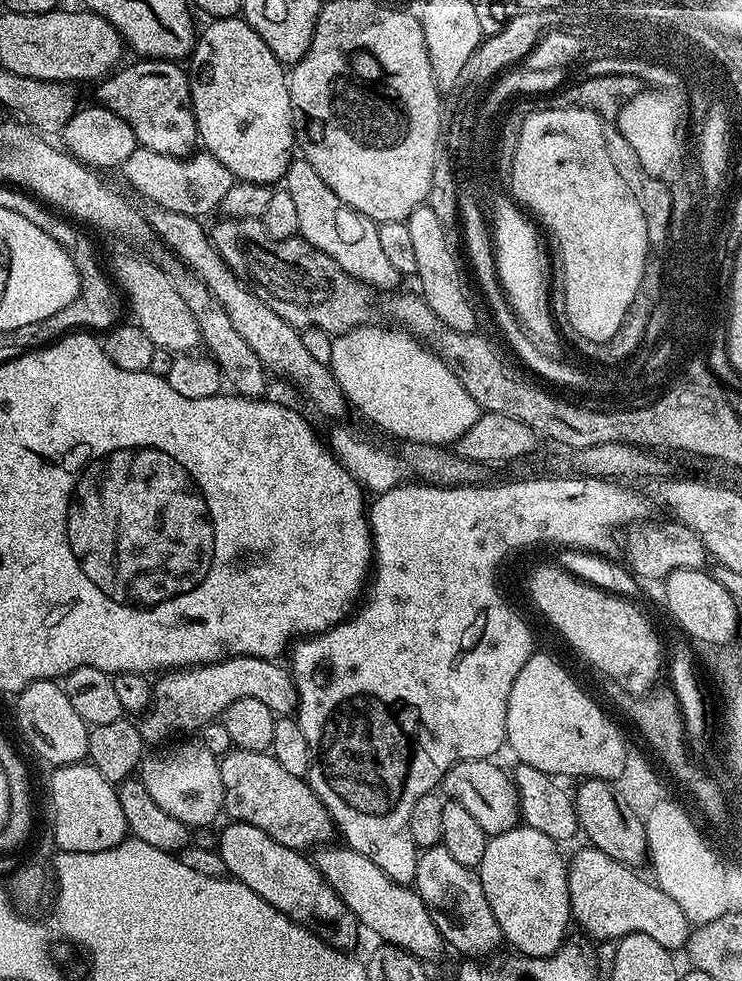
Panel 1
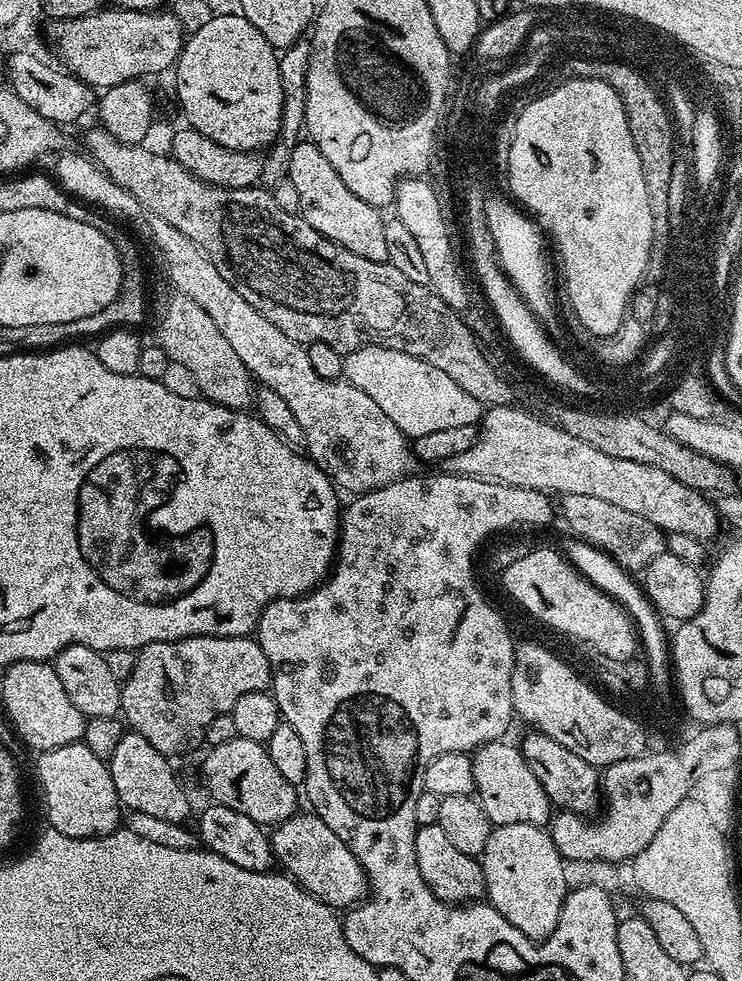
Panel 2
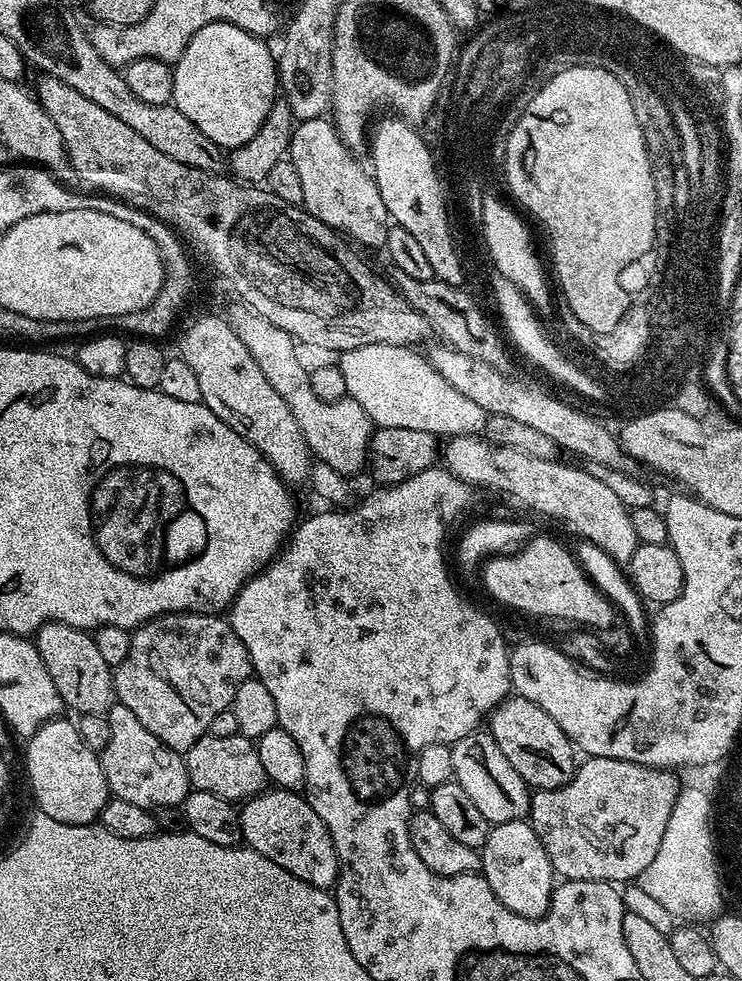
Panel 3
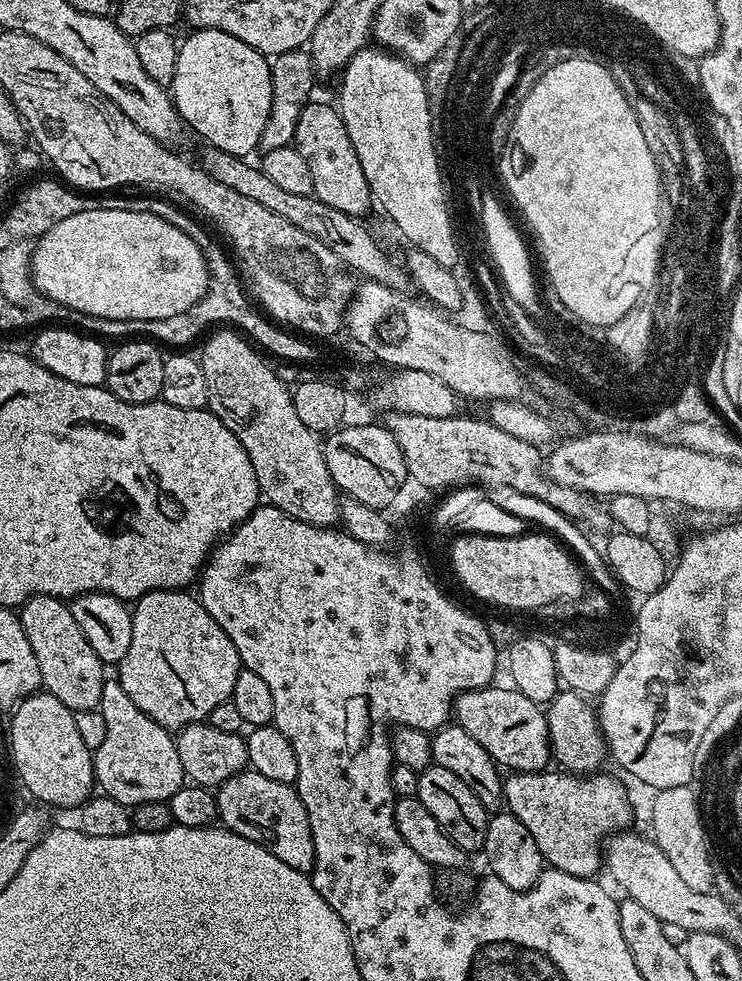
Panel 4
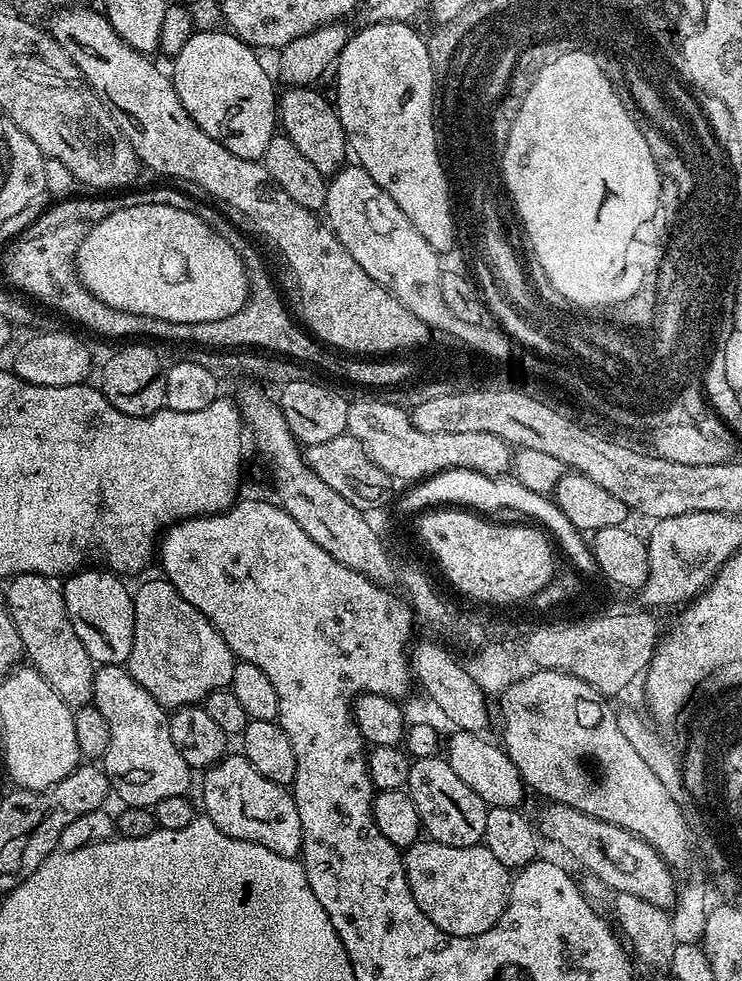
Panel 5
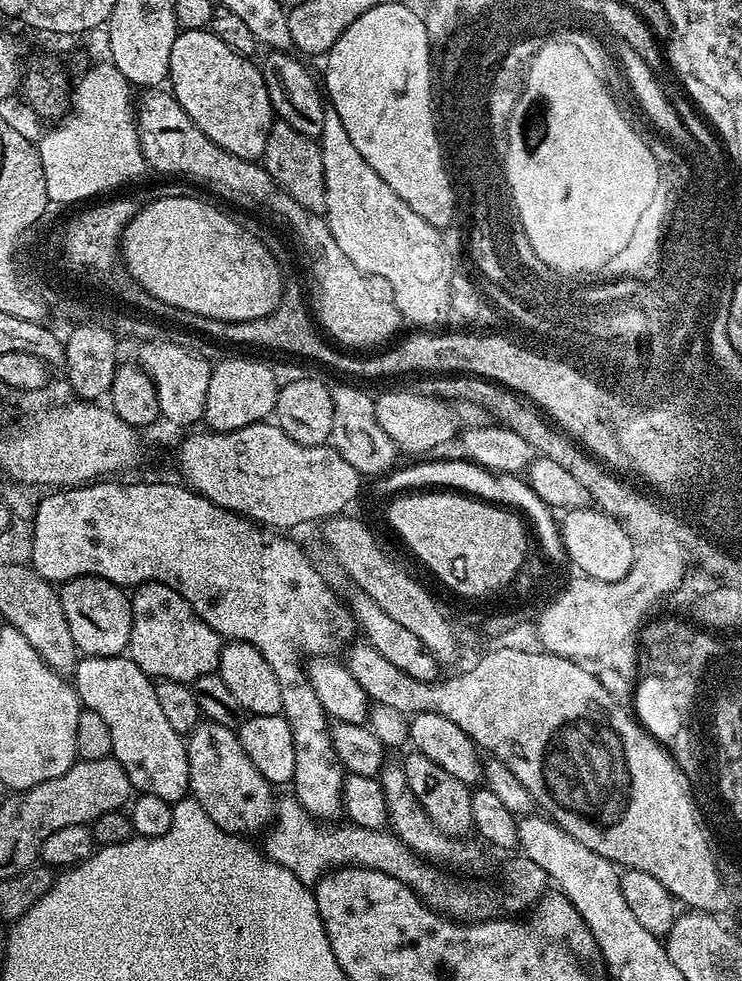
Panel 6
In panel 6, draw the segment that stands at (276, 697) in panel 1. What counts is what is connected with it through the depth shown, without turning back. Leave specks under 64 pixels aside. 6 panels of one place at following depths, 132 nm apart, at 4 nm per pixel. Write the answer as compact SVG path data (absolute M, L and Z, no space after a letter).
M149 582L139 585L131 593L130 599L132 601L132 625L126 655L145 674L161 680L173 680L179 684L191 685L193 680L211 676L219 669L222 637L189 606L186 598L179 596L170 586Z

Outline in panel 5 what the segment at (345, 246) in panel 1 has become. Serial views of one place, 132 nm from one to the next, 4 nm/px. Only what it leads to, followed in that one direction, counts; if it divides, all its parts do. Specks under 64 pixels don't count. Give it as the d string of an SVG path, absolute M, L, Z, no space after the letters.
M288 86L279 93L278 96L278 124L282 129L283 135L290 138L290 142L294 142L294 146L298 146L298 150L302 150L302 155L317 168L317 170L325 176L331 178L340 168L346 164L346 159L350 149L348 140L344 137L344 127L340 121L340 115L336 113L333 101L328 100L317 89L312 86Z

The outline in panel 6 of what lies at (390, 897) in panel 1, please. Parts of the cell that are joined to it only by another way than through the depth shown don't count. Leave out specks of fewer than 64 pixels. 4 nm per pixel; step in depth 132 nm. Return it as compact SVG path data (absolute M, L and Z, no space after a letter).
M201 722L193 732L187 733L186 747L191 799L199 802L212 821L223 832L233 834L259 833L267 829L274 816L274 788L254 770L254 762L246 758L239 735L226 726Z

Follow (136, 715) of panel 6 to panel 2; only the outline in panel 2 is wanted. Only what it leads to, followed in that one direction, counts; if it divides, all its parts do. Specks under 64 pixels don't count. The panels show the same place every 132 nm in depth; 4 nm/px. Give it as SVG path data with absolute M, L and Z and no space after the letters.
M131 730L125 731L114 754L107 761L107 766L114 778L114 790L118 790L120 803L128 812L150 814L153 818L162 818L165 822L175 824L187 821L187 816L192 812L192 804L168 764L171 764L169 757L154 750L146 738Z

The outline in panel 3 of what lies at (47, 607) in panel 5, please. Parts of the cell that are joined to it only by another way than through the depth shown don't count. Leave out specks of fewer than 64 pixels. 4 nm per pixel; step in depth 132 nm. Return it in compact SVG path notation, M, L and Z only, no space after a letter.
M49 620L34 633L34 643L42 662L46 662L46 674L54 681L54 690L58 690L65 709L73 708L76 714L107 713L114 703L114 672L85 629Z

